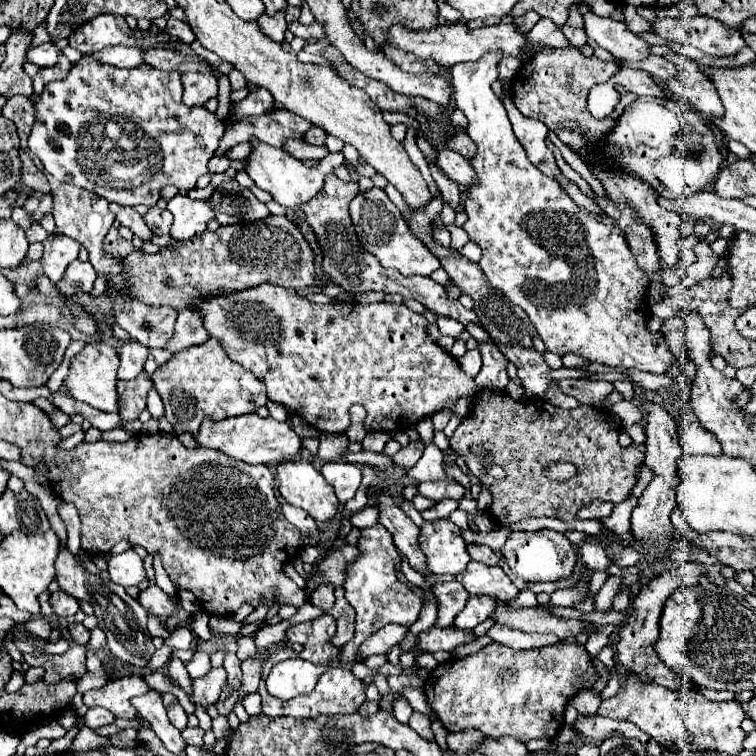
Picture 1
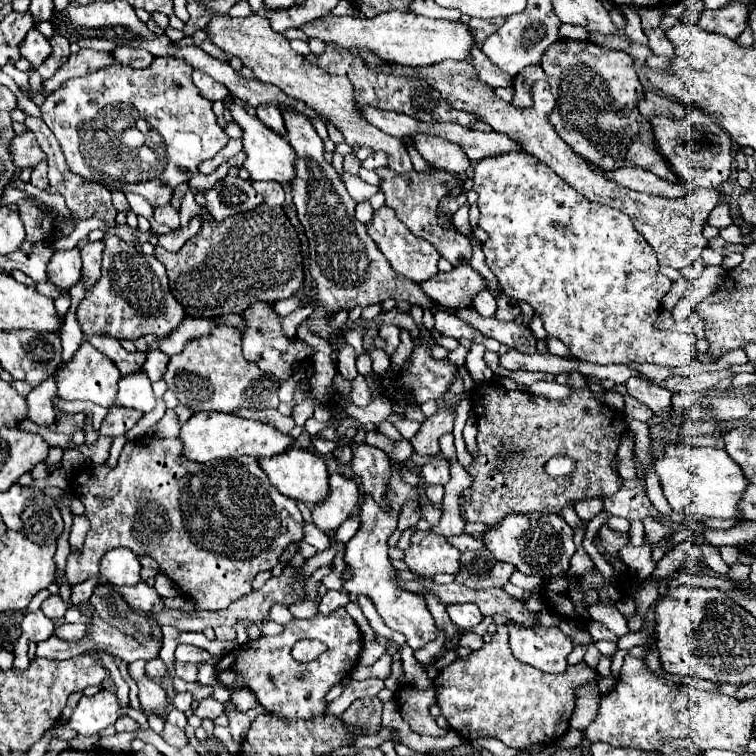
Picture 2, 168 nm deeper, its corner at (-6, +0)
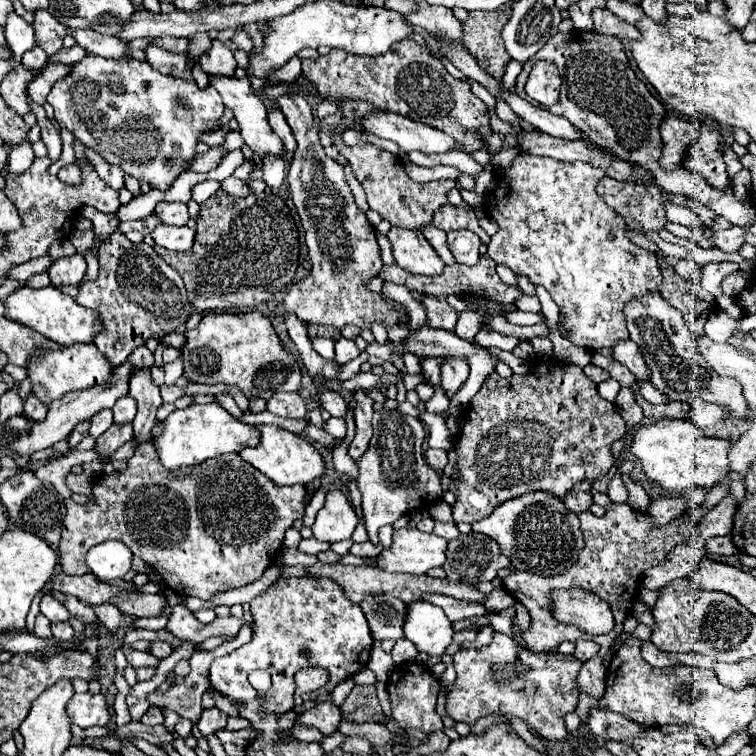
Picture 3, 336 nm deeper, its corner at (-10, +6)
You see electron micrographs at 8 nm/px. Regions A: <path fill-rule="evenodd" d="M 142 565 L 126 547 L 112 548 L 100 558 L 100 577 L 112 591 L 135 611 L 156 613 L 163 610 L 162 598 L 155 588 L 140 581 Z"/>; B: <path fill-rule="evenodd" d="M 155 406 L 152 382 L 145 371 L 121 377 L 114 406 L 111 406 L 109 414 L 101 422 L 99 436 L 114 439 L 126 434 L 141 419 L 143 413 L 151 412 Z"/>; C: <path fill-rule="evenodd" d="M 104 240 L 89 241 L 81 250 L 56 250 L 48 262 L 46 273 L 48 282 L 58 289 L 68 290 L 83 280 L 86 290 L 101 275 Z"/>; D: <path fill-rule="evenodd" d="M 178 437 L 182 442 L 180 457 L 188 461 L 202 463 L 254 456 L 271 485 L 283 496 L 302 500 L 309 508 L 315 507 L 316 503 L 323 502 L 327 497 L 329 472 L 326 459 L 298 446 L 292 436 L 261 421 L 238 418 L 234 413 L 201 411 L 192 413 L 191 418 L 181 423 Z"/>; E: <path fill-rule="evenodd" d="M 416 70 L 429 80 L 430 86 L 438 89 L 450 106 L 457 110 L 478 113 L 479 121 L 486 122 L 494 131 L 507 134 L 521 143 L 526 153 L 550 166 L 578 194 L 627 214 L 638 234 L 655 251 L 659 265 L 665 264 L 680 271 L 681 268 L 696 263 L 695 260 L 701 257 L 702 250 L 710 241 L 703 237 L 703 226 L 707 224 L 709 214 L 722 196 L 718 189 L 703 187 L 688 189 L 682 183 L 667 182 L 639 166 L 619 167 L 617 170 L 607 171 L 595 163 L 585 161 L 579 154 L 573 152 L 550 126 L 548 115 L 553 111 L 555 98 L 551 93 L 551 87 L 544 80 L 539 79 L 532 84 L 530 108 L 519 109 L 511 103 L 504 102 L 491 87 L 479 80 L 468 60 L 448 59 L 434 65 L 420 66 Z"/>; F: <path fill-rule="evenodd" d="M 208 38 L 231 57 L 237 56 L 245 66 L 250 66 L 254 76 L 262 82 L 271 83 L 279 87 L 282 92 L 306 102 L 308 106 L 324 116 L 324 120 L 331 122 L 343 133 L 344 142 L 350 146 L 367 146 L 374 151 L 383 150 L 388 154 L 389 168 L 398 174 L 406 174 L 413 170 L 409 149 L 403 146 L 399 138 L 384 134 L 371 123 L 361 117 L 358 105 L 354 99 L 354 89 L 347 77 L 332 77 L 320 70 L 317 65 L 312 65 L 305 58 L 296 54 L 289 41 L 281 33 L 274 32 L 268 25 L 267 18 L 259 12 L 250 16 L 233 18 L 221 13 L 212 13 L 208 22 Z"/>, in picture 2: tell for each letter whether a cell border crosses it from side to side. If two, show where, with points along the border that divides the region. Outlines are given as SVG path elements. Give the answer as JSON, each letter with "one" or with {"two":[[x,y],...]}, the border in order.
{"A":{"two":[[139,581],[132,585],[110,585]]},"B":{"two":[[114,406],[137,409],[142,413]]},"C":{"two":[[80,250],[81,265],[82,279]]},"D":{"two":[[295,444],[279,453],[262,456],[257,459]]},"E":{"two":[[586,161],[585,163],[590,169],[628,189],[663,197],[678,197],[687,188]]},"F":"one"}

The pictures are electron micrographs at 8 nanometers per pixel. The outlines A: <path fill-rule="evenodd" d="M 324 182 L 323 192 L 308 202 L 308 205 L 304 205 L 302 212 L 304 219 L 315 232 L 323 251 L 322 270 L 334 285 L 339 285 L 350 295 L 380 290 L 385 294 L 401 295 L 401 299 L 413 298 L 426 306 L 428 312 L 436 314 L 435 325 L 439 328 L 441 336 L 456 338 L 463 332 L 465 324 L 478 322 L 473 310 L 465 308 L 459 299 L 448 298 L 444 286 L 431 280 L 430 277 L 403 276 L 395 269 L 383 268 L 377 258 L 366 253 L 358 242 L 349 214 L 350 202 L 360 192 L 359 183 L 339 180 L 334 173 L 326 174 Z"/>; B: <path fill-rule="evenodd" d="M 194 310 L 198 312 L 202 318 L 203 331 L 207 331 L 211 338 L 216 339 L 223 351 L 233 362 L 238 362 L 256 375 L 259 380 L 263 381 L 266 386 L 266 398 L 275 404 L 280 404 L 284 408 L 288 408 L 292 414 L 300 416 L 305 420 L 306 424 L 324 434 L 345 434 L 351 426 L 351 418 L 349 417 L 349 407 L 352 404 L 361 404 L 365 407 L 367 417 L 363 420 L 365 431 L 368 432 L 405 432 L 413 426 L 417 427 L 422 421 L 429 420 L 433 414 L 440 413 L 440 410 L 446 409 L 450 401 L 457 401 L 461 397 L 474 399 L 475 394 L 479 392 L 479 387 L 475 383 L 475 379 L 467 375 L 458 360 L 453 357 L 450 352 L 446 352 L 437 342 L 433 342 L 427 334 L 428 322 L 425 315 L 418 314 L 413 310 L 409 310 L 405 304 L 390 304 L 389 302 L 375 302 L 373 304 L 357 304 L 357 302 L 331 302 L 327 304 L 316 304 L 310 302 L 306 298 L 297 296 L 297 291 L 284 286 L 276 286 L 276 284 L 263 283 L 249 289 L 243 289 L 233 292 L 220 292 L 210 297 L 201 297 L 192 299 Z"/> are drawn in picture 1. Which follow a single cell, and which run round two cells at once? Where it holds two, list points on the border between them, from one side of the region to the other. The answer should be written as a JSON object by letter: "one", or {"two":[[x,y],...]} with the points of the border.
{"A":{"two":[[437,317],[439,315],[452,317],[463,325]]},"B":"one"}

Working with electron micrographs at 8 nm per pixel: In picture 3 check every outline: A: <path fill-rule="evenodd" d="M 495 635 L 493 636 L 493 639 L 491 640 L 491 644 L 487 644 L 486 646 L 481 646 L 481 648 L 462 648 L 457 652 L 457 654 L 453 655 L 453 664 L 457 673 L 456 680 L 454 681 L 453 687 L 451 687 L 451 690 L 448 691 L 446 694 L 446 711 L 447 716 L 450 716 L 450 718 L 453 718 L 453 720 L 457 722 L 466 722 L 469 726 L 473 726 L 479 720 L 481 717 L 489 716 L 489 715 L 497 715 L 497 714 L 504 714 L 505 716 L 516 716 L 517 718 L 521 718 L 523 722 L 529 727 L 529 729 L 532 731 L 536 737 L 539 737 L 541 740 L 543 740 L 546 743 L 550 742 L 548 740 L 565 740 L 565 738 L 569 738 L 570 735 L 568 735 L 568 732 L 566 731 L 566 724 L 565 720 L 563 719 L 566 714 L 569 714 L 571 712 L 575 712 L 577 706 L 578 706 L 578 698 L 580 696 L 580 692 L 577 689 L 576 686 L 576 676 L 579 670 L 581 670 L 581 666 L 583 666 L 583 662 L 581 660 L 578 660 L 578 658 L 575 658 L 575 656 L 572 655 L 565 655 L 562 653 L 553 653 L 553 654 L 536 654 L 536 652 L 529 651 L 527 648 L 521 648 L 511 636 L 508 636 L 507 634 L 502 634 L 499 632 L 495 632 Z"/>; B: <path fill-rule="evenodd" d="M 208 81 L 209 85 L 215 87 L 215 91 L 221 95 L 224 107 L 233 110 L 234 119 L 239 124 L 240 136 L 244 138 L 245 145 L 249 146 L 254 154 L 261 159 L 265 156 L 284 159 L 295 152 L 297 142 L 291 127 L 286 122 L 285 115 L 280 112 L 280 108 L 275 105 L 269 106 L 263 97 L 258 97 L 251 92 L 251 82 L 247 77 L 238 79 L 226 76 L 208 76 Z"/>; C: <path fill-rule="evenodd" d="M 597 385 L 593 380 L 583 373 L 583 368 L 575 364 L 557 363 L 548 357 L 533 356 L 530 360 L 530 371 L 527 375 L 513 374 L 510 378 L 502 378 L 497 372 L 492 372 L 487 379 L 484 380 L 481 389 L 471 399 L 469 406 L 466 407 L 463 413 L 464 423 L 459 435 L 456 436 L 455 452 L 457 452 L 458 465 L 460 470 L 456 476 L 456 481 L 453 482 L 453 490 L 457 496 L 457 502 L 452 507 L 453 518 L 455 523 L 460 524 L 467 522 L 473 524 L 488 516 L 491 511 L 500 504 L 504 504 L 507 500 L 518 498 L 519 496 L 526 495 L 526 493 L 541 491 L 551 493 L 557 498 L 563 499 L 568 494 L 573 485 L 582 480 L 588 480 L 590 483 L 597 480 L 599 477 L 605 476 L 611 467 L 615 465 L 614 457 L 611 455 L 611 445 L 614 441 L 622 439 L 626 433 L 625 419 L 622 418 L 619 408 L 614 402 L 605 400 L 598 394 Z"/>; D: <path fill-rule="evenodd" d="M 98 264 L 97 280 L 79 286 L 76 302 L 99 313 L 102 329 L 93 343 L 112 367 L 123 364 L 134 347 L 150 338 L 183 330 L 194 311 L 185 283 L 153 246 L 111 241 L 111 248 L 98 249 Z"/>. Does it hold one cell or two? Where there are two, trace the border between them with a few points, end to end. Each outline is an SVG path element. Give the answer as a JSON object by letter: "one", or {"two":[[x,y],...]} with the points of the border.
{"A":"one","B":{"two":[[269,106],[267,109],[267,121],[270,128],[282,142],[287,155]]},"C":"one","D":"one"}

